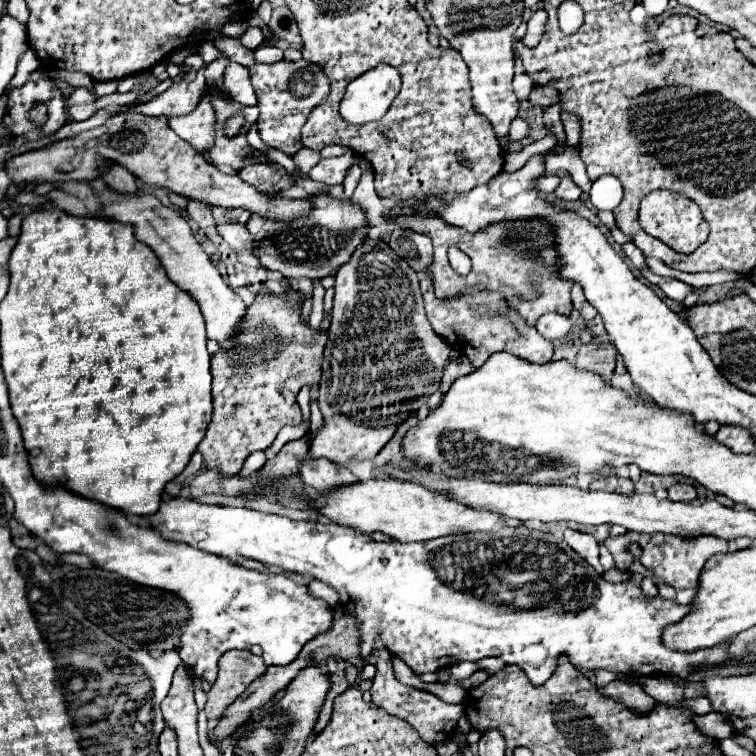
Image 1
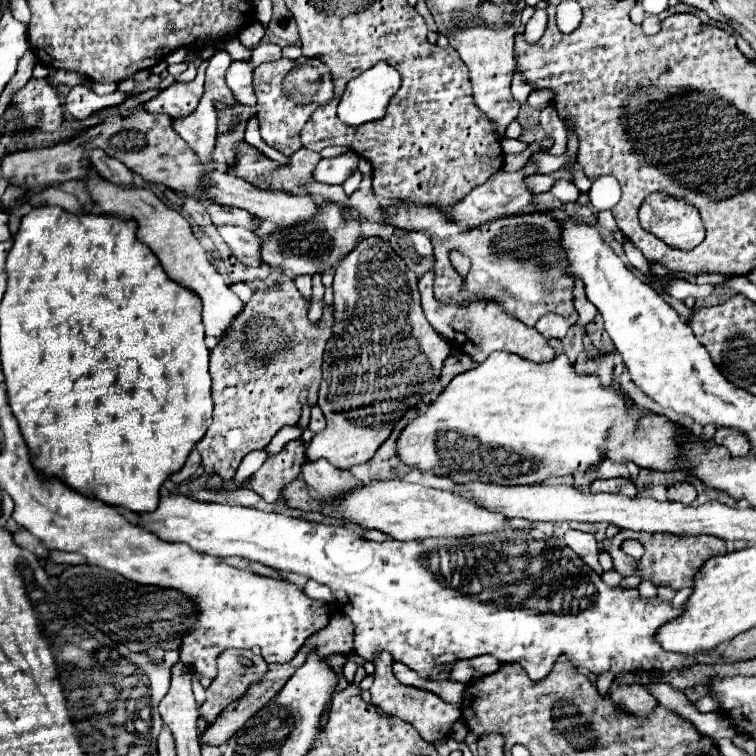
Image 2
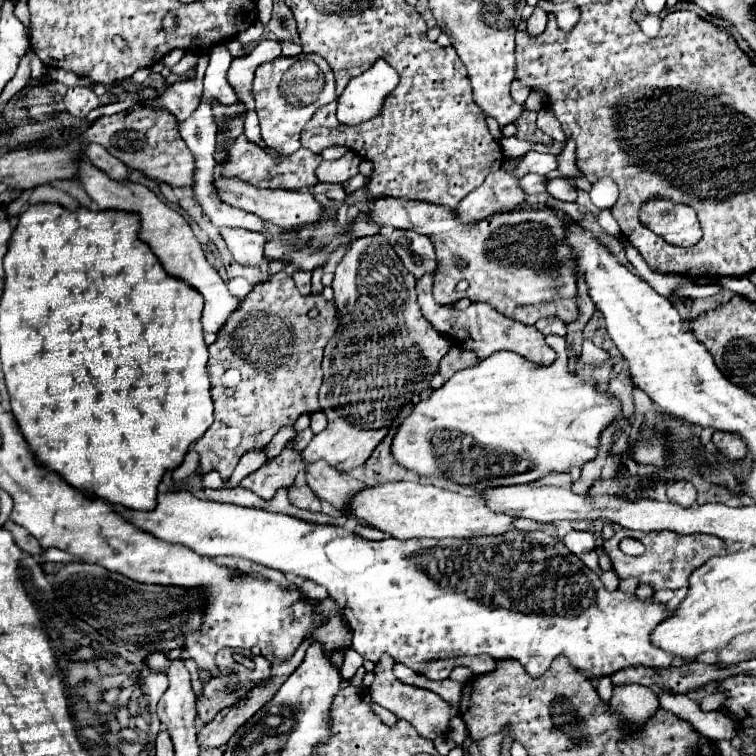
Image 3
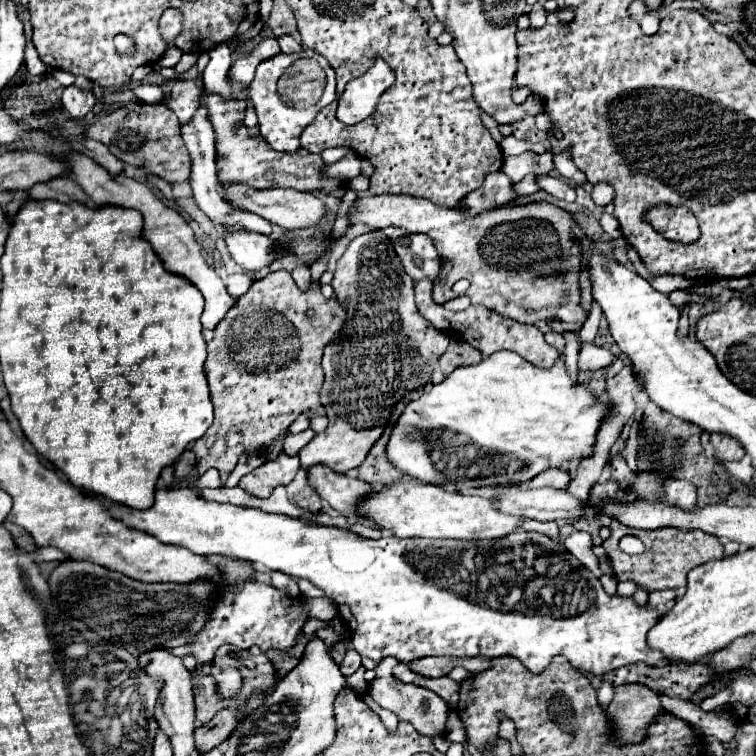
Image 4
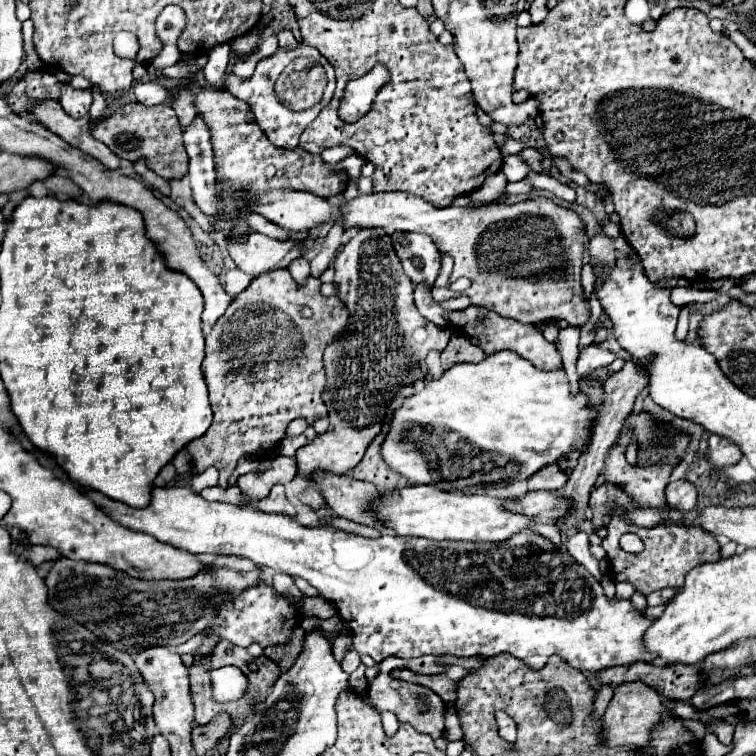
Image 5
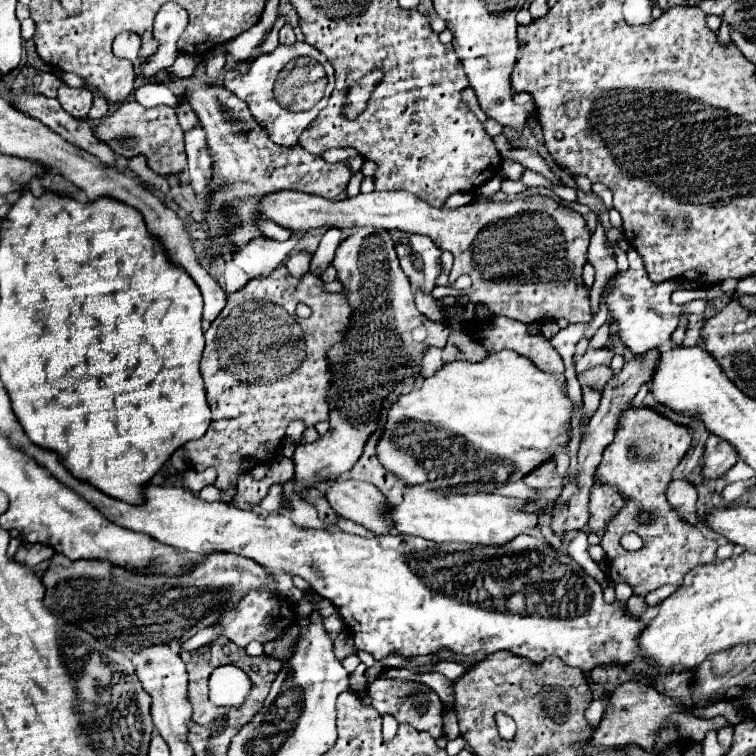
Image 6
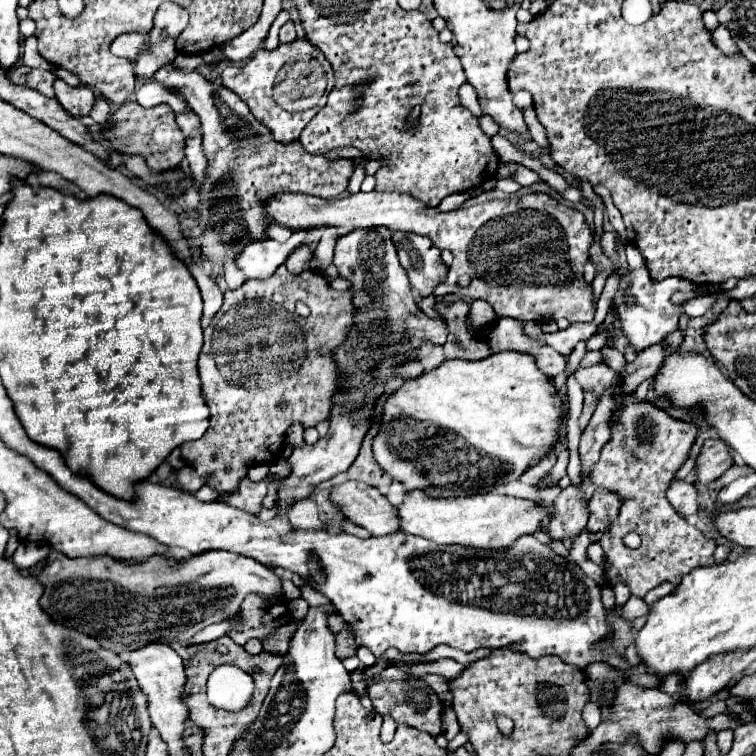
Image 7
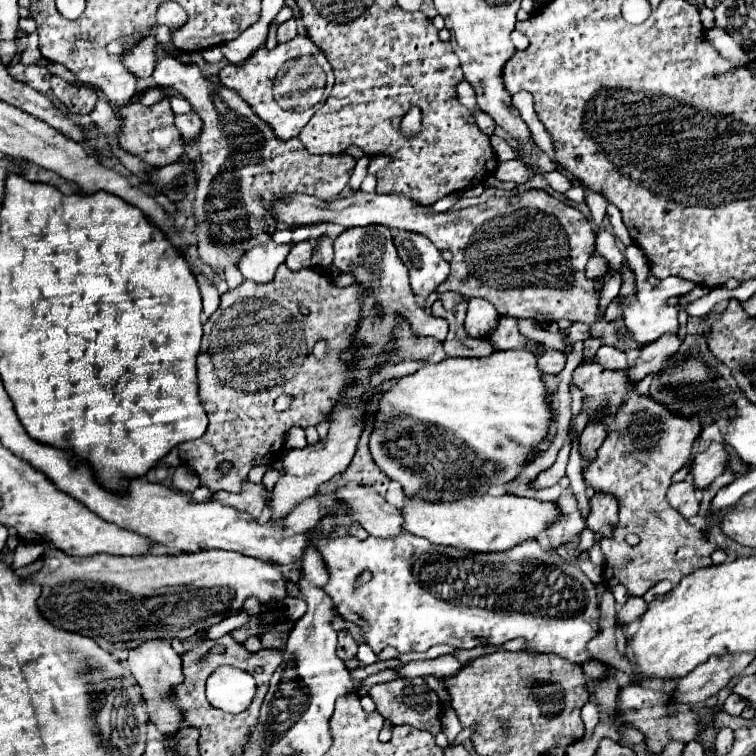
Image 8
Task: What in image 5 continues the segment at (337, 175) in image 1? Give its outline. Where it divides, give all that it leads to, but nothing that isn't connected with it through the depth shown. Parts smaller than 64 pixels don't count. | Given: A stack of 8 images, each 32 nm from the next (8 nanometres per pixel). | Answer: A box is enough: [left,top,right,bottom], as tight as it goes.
[334,154,364,178]

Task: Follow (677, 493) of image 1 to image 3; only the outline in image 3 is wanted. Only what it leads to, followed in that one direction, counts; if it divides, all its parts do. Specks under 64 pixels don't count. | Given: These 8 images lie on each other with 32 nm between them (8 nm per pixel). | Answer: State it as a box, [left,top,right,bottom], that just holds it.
[666,480,696,508]

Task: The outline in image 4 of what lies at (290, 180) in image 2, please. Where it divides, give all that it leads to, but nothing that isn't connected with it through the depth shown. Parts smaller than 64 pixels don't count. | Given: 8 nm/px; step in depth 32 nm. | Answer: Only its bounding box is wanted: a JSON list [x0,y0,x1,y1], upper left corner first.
[200,92,342,196]

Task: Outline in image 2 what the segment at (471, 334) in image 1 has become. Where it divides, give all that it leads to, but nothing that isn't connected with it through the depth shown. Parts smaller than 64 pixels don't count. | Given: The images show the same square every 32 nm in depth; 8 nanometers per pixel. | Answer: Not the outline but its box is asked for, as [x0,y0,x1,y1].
[418,272,556,364]

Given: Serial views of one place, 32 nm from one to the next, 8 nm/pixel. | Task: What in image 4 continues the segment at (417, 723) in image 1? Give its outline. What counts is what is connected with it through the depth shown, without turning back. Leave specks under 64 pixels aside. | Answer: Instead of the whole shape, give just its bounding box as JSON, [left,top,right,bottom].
[368,658,448,738]

